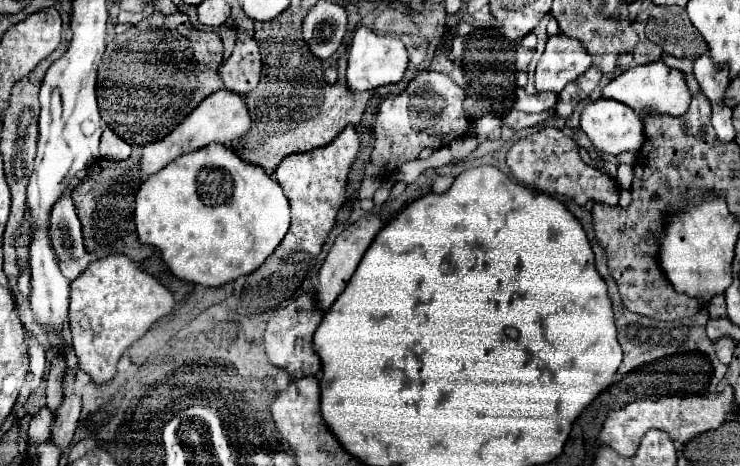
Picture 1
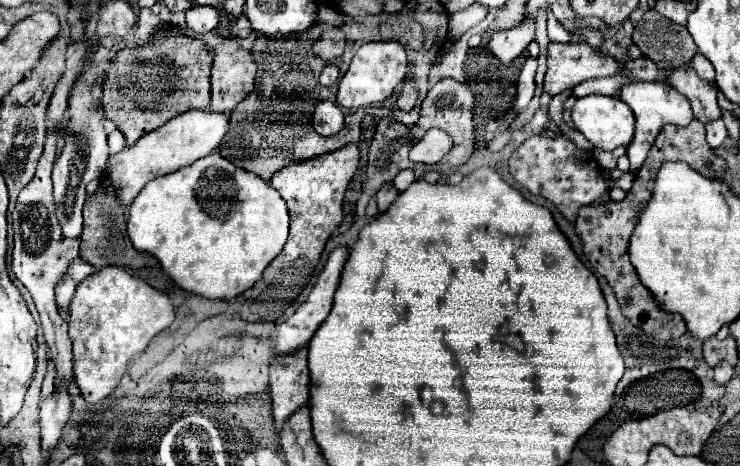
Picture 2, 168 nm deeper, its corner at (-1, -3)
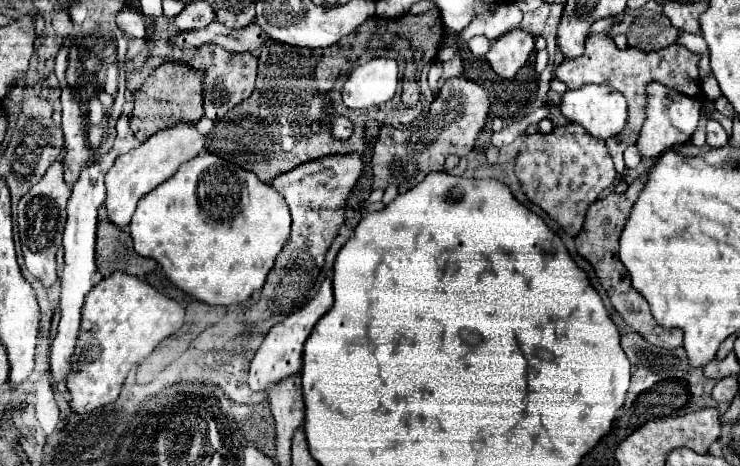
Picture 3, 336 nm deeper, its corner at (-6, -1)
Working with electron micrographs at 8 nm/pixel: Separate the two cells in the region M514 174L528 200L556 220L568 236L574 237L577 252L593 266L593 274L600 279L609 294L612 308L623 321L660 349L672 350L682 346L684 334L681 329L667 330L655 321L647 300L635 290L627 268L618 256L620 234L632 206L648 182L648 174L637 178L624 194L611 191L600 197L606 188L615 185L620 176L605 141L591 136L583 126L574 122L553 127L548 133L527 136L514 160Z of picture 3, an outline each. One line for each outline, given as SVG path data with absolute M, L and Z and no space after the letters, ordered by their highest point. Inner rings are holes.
M574 122L553 127L553 130L548 133L535 133L527 136L514 160L514 174L528 200L540 206L571 237L577 236L583 229L589 206L600 198L606 188L612 188L620 178L605 146L605 141L591 136L583 126Z
M648 174L637 178L628 186L624 194L611 193L600 197L589 209L587 209L583 229L574 236L576 250L583 259L590 262L593 266L593 274L600 279L603 288L609 294L612 308L620 314L623 321L628 324L632 330L646 338L648 343L660 347L660 349L672 350L682 346L684 334L681 329L667 330L655 321L647 300L639 294L632 285L626 266L619 259L620 234L627 224L628 215L631 213L632 206L643 192L645 184L648 182Z

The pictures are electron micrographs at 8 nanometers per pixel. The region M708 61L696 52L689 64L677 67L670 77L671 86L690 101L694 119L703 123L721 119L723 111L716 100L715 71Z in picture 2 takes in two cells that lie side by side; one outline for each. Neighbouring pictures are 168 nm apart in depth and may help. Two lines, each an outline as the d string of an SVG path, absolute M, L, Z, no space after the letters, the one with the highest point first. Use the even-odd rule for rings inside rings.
M696 52L689 65L696 71L697 76L701 80L713 83L715 81L715 71L712 68L712 64L708 61L706 60L706 56L702 55L701 52Z
M689 64L679 66L670 77L670 84L690 101L694 119L710 123L721 119L722 109L717 102L717 87L712 82L701 80Z

